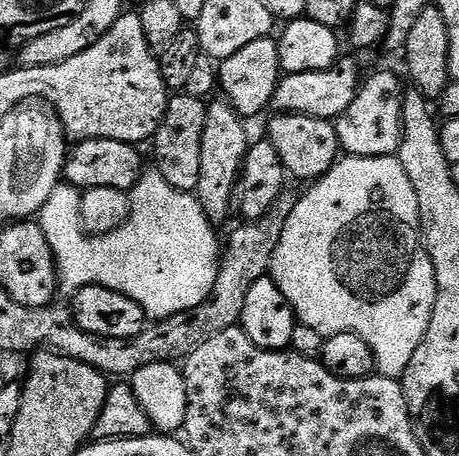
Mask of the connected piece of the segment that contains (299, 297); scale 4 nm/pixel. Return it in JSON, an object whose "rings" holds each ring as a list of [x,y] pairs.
{"rings":[[[344,155],[326,176],[320,178],[309,189],[312,190],[305,197],[301,196],[297,200],[290,219],[286,219],[286,231],[282,231],[282,238],[278,241],[278,248],[269,269],[270,276],[282,291],[282,295],[286,295],[290,307],[297,315],[299,324],[314,327],[314,331],[318,331],[326,339],[339,333],[353,333],[366,339],[366,343],[374,351],[379,376],[403,378],[406,367],[410,367],[410,359],[414,359],[414,351],[418,351],[418,343],[422,343],[426,335],[426,327],[430,327],[430,315],[434,311],[436,302],[434,267],[430,263],[430,255],[424,246],[424,239],[420,236],[418,195],[414,195],[414,186],[410,184],[406,171],[402,171],[399,156],[349,157]]]}

